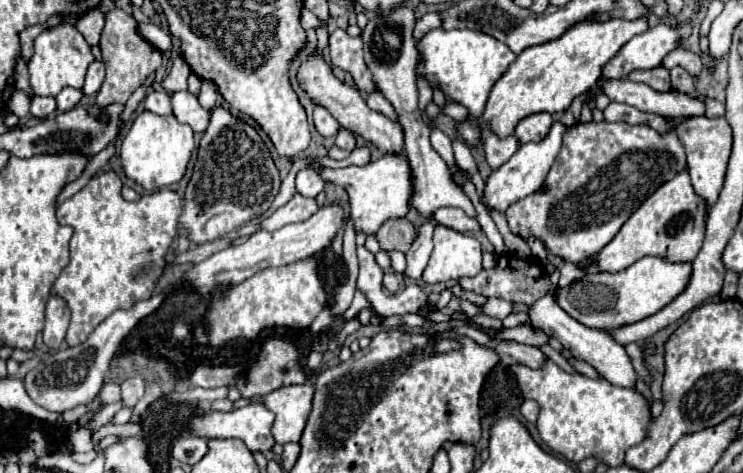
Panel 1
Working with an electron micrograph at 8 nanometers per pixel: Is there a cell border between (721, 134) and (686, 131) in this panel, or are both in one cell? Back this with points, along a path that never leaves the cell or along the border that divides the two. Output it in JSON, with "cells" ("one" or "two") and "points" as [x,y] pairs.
{"cells":"one","points":[[704,137]]}

